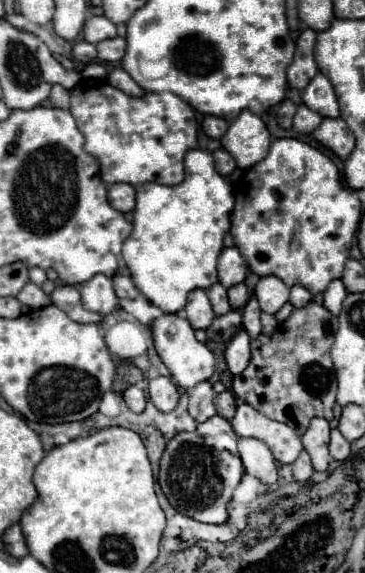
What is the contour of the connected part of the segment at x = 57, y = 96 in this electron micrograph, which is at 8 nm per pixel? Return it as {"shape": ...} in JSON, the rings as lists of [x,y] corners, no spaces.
{"shape":[[[54,85],[52,93],[50,93],[50,101],[52,101],[54,107],[58,107],[58,109],[68,109],[68,97],[70,97],[70,93],[68,93],[64,87]]]}

